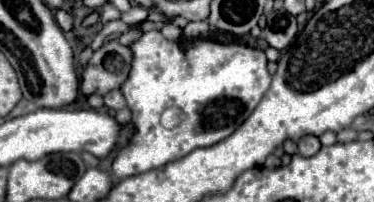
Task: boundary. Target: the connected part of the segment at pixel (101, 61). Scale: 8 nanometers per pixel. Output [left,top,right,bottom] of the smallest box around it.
[79,41,131,97]

